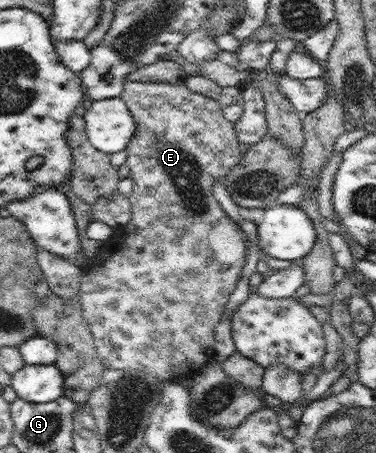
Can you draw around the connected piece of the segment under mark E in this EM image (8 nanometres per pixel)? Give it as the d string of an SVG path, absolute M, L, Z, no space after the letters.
M134 82L134 83L127 83L123 87L123 93L121 94L120 98L126 103L126 106L128 107L128 110L130 111L130 114L134 118L135 121L135 132L132 136L132 139L130 140L130 143L128 144L128 147L126 149L127 151L127 161L126 166L130 168L130 178L134 181L133 183L133 190L128 195L129 201L131 203L131 218L126 225L123 225L122 227L116 227L113 230L113 233L110 235L110 237L103 242L98 255L96 258L91 261L84 274L83 277L80 279L80 306L83 310L83 317L86 320L86 325L88 325L88 329L90 329L90 333L92 334L92 337L94 339L94 345L97 349L98 355L100 356L100 359L102 360L102 363L104 364L105 368L108 369L130 369L134 370L136 372L144 372L144 373L152 373L152 375L156 375L156 377L160 377L162 380L178 380L181 378L192 378L198 371L200 371L206 363L209 363L209 361L213 360L213 354L214 354L214 334L216 324L222 319L223 314L226 310L226 306L228 303L228 299L230 299L230 294L236 289L236 285L242 276L242 271L244 268L244 265L247 260L247 251L248 248L246 247L246 243L248 242L248 238L242 228L238 226L238 223L234 222L226 212L220 207L220 203L218 203L218 200L214 197L213 194L213 184L216 182L216 180L219 180L220 182L223 180L223 178L234 168L236 165L239 164L240 158L242 158L242 153L238 151L237 145L239 144L238 139L236 137L236 129L234 129L234 124L232 122L228 121L223 115L221 106L219 101L214 101L208 99L208 97L204 97L204 95L200 95L200 93L192 93L190 89L187 88L187 86L182 82Z

